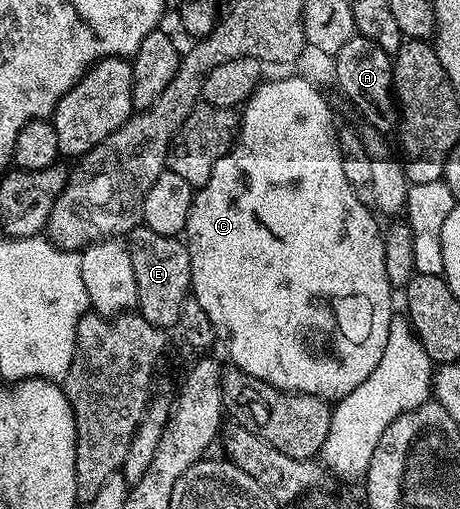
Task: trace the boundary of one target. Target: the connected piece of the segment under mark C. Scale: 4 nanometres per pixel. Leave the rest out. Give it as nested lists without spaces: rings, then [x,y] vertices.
[[[291,75],[283,80],[267,79],[258,85],[241,109],[238,135],[232,151],[220,158],[216,166],[212,166],[208,182],[194,193],[192,210],[188,214],[184,233],[192,266],[190,286],[192,297],[211,319],[217,339],[222,344],[226,343],[226,352],[230,355],[229,363],[233,367],[260,382],[268,382],[273,388],[285,392],[303,392],[327,402],[337,402],[352,394],[352,390],[356,390],[356,386],[360,386],[360,382],[364,382],[364,378],[368,378],[368,374],[376,370],[376,362],[380,362],[384,354],[384,342],[388,342],[392,319],[392,287],[385,270],[385,239],[383,229],[378,229],[379,217],[372,211],[371,205],[356,198],[356,190],[352,190],[348,177],[344,175],[336,123],[334,124],[334,116],[330,113],[330,104],[305,77]]]

